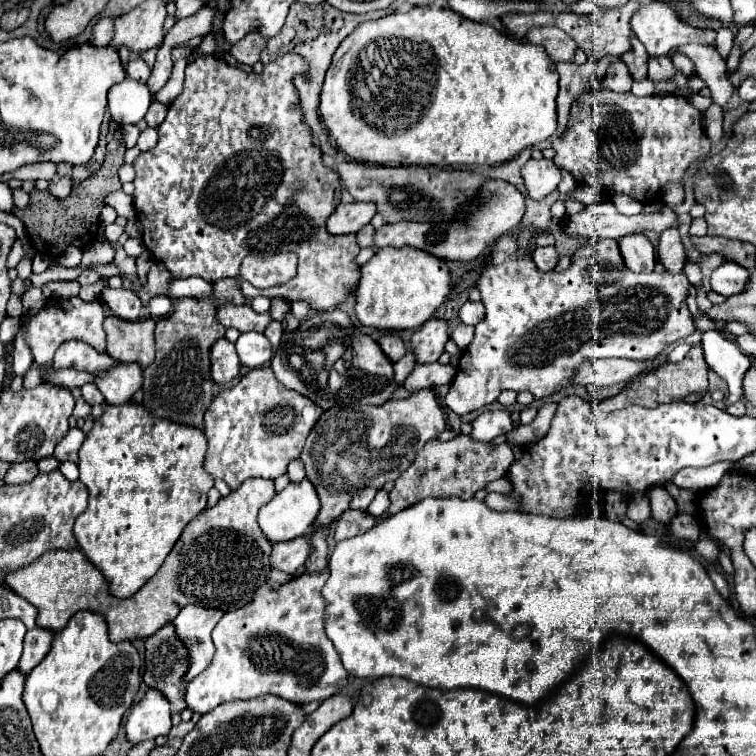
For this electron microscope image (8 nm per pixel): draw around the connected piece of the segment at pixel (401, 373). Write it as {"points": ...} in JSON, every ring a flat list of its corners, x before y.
{"points":[[407,351,407,355,395,363,395,373,397,373,397,383,403,385,403,381,407,379,407,375,413,371,417,359,415,359,415,353,413,351]]}

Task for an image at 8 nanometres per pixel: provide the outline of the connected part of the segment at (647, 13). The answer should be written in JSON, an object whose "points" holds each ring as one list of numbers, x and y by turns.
{"points":[[651,1,647,5,641,5,635,11,633,19,631,19,631,29,639,37,639,41,645,45,645,49,647,49,647,53,651,57,655,57,655,55,669,55,669,51,673,47,687,45,687,43,715,45,715,31,707,31,707,29,697,29,697,27,685,25,679,19,679,15,671,9,671,5,667,1]]}

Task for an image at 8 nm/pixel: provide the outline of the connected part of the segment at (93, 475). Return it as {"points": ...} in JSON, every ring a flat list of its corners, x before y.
{"points":[[133,401,123,405,105,403,101,417,95,419,93,429,79,449,79,479,89,489,89,507,77,517,73,531,85,557,107,577,115,597,125,599,137,593,161,567,185,525,207,507,207,493,213,487,213,479,203,471,205,447,203,429,147,415,147,409]]}

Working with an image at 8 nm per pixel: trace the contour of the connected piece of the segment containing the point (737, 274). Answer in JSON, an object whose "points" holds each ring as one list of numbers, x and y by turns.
{"points":[[725,261,711,275,711,287,713,287,713,291,721,293,723,297,741,293,745,289,747,281,749,281,749,269,737,265,733,261]]}

